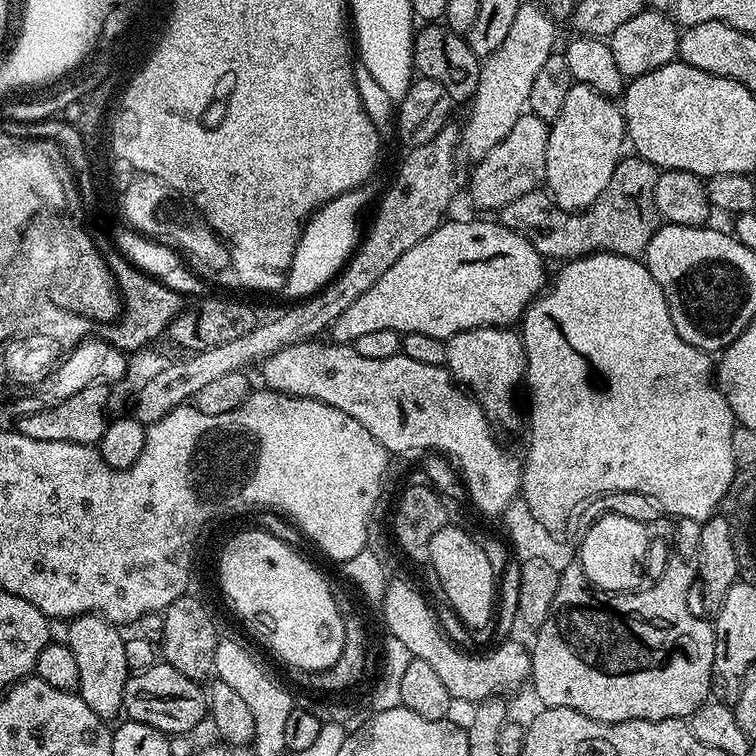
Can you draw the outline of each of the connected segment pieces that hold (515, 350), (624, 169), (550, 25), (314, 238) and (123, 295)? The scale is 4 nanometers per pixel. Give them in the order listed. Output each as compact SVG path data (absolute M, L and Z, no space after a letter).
M511 327L471 328L448 337L448 363L446 368L456 384L463 386L474 397L477 404L493 425L508 428L516 420L516 404L512 401L512 391L516 383L526 376L528 359L524 353L524 341L519 331Z
M635 154L625 155L618 162L606 190L598 194L592 205L579 212L567 212L558 207L547 191L537 190L514 198L499 209L499 223L522 234L549 261L567 262L593 252L613 252L619 256L643 257L650 238L654 238L662 221L654 202L654 186L660 172L650 162Z
M521 3L502 46L491 52L480 65L477 90L470 101L472 109L468 112L468 121L460 128L458 145L459 151L469 156L469 161L475 162L490 154L490 150L494 150L494 146L498 146L498 142L510 134L514 122L525 115L530 86L534 86L538 70L546 66L546 58L550 58L557 47L557 21L539 3L536 4Z
M367 183L362 187L347 191L332 199L310 216L301 229L299 242L296 243L294 256L288 267L282 289L283 295L287 295L291 301L307 299L327 287L339 275L351 254L356 250L361 234L360 216L366 205L369 206L377 197L373 183Z
M115 250L103 253L108 269L112 271L112 278L120 293L122 311L110 324L101 324L98 328L99 339L112 344L125 354L132 354L135 348L144 348L163 337L167 333L170 322L179 314L181 308L185 307L186 300L183 295L148 276L143 270L134 267L130 261Z

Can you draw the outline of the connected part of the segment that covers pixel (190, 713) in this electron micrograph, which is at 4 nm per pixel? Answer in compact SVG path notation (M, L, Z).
M157 662L146 670L129 675L124 687L123 711L127 719L146 722L169 737L183 736L195 733L195 728L203 720L205 722L209 715L209 697L201 681L186 678L186 674L178 674L174 666Z

